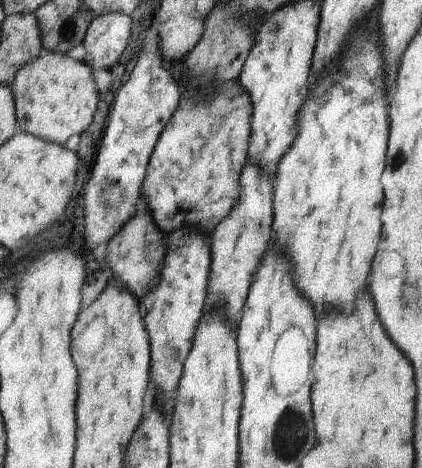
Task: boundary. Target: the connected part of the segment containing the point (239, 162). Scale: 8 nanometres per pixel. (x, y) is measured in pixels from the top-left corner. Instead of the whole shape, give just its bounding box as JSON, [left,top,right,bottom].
[142,61,254,237]

